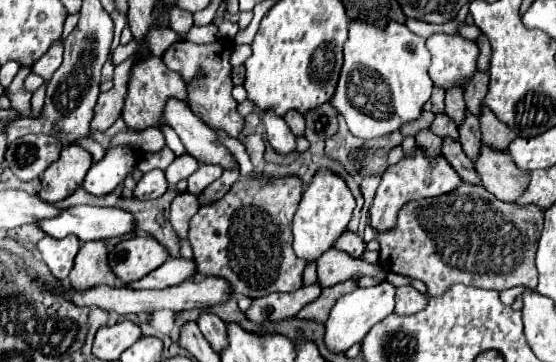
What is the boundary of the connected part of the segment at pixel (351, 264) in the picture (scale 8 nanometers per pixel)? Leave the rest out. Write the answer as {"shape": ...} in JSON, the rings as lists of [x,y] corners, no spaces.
{"shape":[[[328,250],[324,258],[320,258],[318,266],[318,284],[320,288],[328,288],[332,284],[348,280],[352,274],[360,272],[362,276],[386,278],[386,272],[378,264],[368,264],[362,258],[352,258],[340,250]]]}

